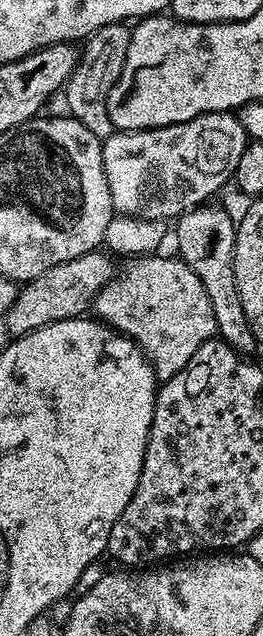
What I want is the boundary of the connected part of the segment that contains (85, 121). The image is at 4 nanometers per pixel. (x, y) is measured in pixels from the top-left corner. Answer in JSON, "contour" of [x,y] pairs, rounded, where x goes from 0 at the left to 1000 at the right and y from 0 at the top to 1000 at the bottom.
{"contour":[[[479,36],[395,39],[392,44],[369,46],[319,64],[289,105],[240,137],[259,178],[297,190],[304,200],[342,203],[388,220],[437,208],[418,178],[407,176],[407,151],[468,110],[498,53],[502,46]]]}

